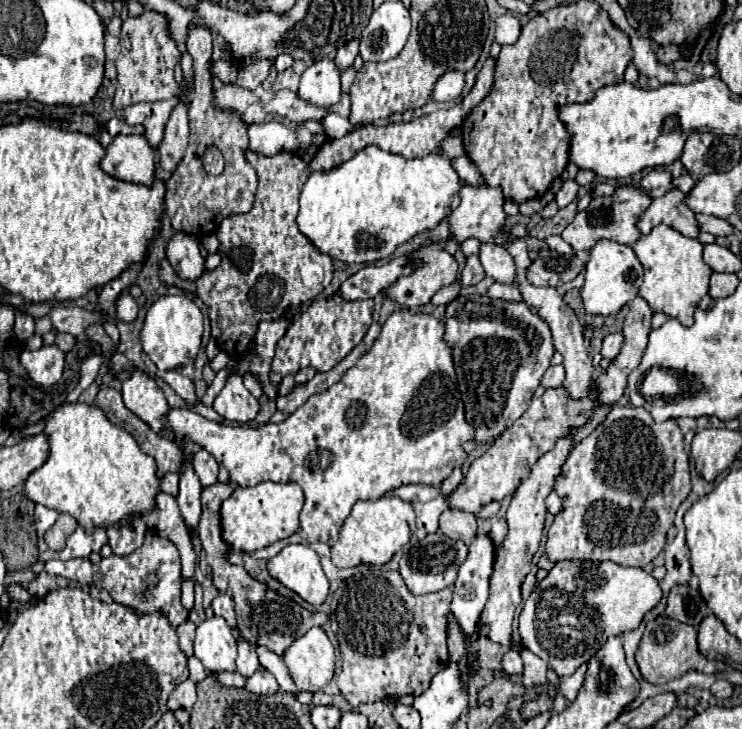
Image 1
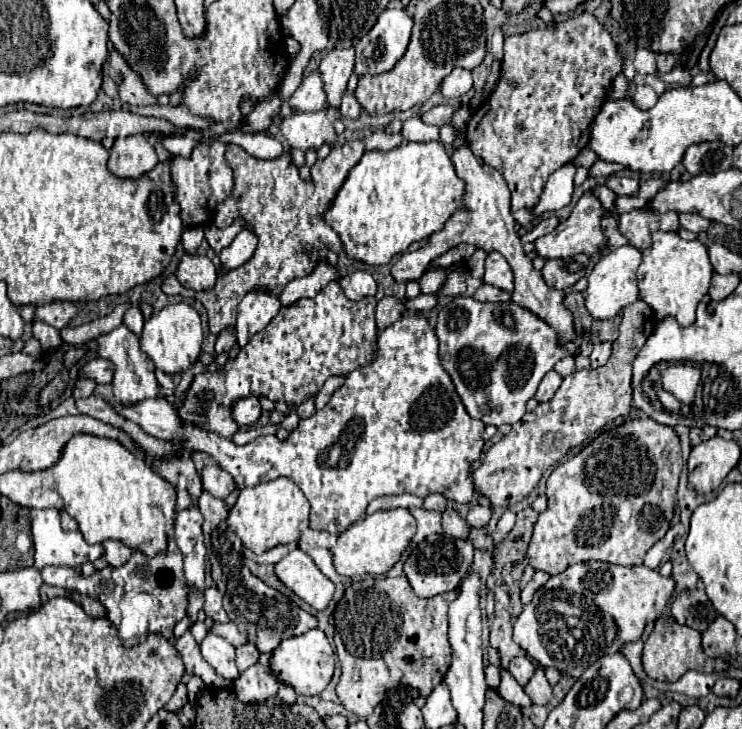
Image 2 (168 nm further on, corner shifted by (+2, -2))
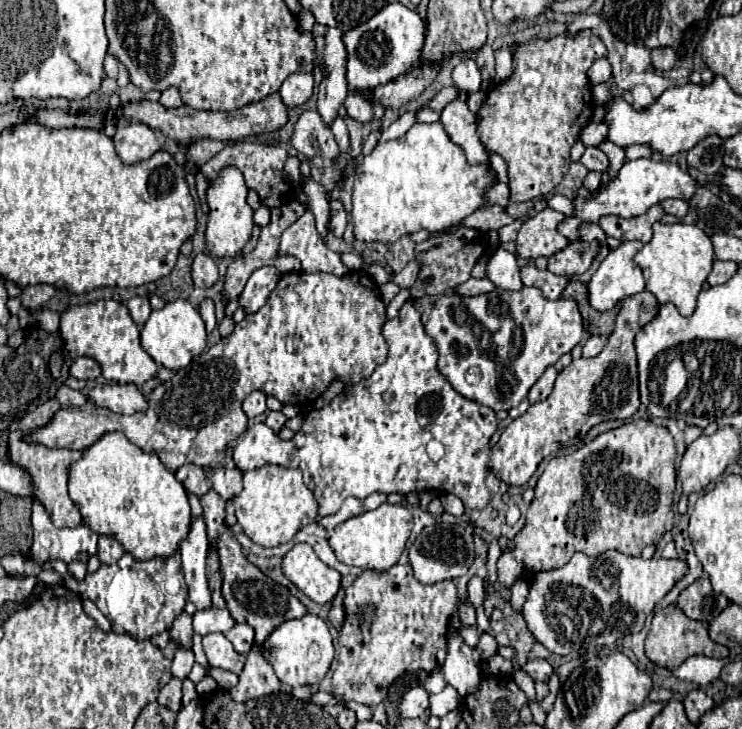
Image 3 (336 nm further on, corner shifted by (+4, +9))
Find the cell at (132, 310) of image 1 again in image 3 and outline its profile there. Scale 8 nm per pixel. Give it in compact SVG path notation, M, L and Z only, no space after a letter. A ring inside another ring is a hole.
M132 297L132 299L126 301L126 307L128 307L128 311L130 311L130 315L132 315L132 319L138 327L142 327L146 323L146 319L152 311L146 297Z

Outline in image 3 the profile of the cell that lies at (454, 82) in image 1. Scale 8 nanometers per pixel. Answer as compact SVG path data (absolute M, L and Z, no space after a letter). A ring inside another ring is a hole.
M466 57L452 69L452 81L458 89L474 93L474 91L480 89L482 77L480 77L480 71L478 71L476 63L470 57Z

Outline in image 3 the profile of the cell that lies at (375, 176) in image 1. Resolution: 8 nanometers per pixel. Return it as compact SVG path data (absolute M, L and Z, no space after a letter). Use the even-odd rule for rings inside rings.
M416 123L410 131L386 143L378 143L370 155L358 159L354 189L352 189L352 211L354 237L358 241L380 241L396 243L400 237L416 233L420 229L442 231L450 225L460 223L484 205L484 191L494 183L494 173L486 165L468 165L464 151L450 141L442 123Z

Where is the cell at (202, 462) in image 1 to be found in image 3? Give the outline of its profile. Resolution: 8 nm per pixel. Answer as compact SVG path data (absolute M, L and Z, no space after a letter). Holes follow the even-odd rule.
M218 467L212 471L212 487L222 499L232 499L242 491L242 471L240 469L226 469Z

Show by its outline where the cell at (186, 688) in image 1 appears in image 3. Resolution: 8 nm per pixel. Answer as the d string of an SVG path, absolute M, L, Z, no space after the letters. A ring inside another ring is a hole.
M172 677L170 683L162 687L158 703L164 707L170 707L172 711L180 711L180 707L182 707L180 699L182 699L182 679Z

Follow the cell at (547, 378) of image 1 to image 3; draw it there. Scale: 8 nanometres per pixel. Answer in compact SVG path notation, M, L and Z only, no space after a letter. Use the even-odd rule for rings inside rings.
M548 367L548 369L544 371L544 375L532 385L532 389L530 389L530 393L528 393L530 403L542 401L542 399L546 399L546 397L550 395L550 391L552 391L552 387L554 387L554 381L556 381L556 375L558 375L558 371L556 371L554 367Z

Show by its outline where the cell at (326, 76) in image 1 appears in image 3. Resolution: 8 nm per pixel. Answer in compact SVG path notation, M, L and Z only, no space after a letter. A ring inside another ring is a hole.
M294 73L280 87L280 95L282 95L282 101L286 107L296 107L296 105L306 103L310 99L312 91L314 91L312 73Z

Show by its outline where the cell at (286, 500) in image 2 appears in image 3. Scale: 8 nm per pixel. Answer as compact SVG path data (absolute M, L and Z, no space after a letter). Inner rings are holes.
M264 465L244 473L244 489L232 501L238 525L262 547L276 547L290 541L302 525L314 521L318 515L318 503L312 491L302 483L300 469L286 469L280 465Z

